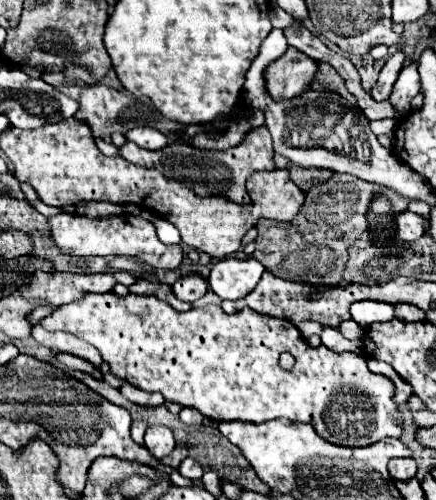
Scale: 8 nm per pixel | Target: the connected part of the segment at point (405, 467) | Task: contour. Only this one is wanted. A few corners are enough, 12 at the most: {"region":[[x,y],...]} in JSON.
{"region":[[391,459],[389,473],[395,481],[413,479],[415,459]]}

